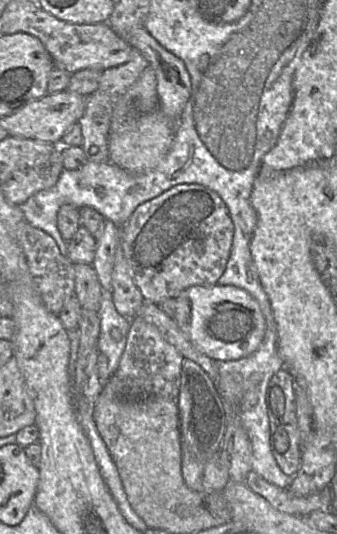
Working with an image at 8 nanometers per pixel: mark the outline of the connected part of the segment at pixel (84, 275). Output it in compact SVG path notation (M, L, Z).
M74 264L75 296L82 309L98 312L102 287L97 274L90 264Z

